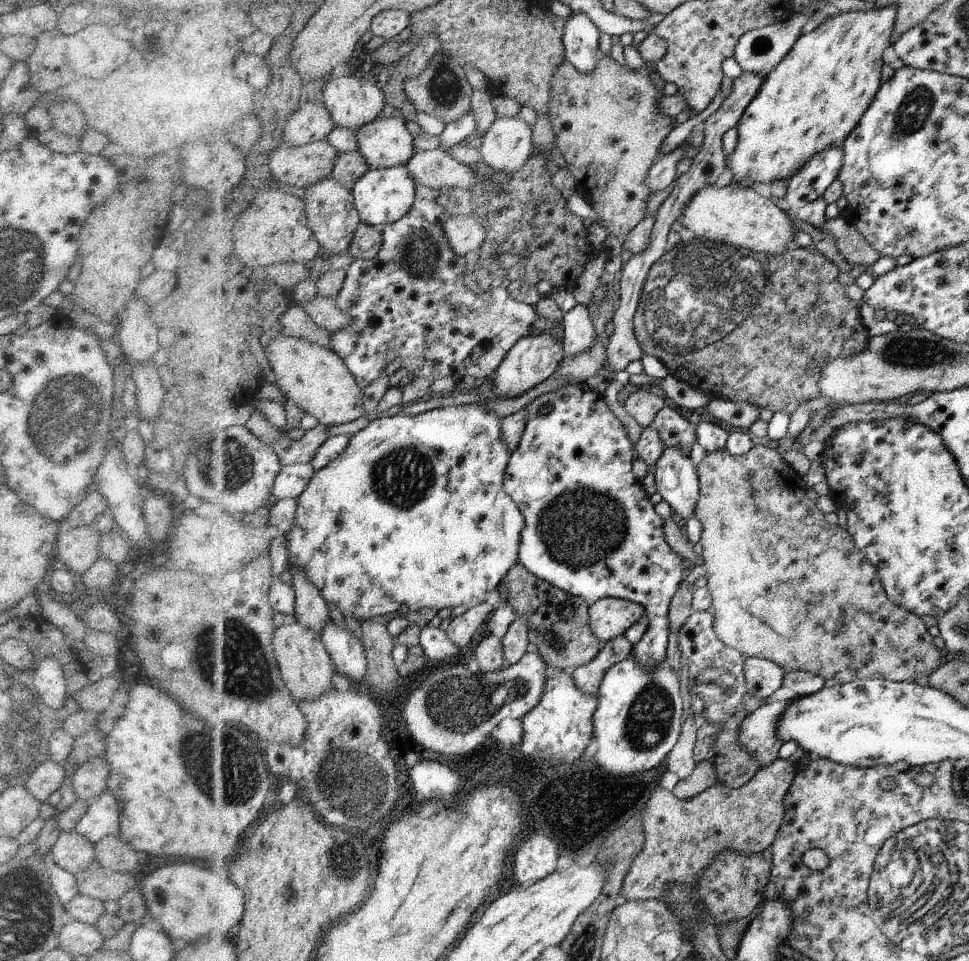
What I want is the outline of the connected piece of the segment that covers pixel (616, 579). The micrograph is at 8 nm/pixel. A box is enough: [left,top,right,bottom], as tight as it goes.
[504,385,682,669]

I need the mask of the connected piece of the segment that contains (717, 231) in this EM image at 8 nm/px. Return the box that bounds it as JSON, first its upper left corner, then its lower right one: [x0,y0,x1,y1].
[681,185,798,254]

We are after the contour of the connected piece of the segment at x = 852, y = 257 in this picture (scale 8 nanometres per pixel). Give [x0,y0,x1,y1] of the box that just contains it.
[824,216,881,266]

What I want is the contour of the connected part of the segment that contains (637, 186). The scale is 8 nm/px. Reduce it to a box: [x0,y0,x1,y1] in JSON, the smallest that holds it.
[548,55,675,240]

